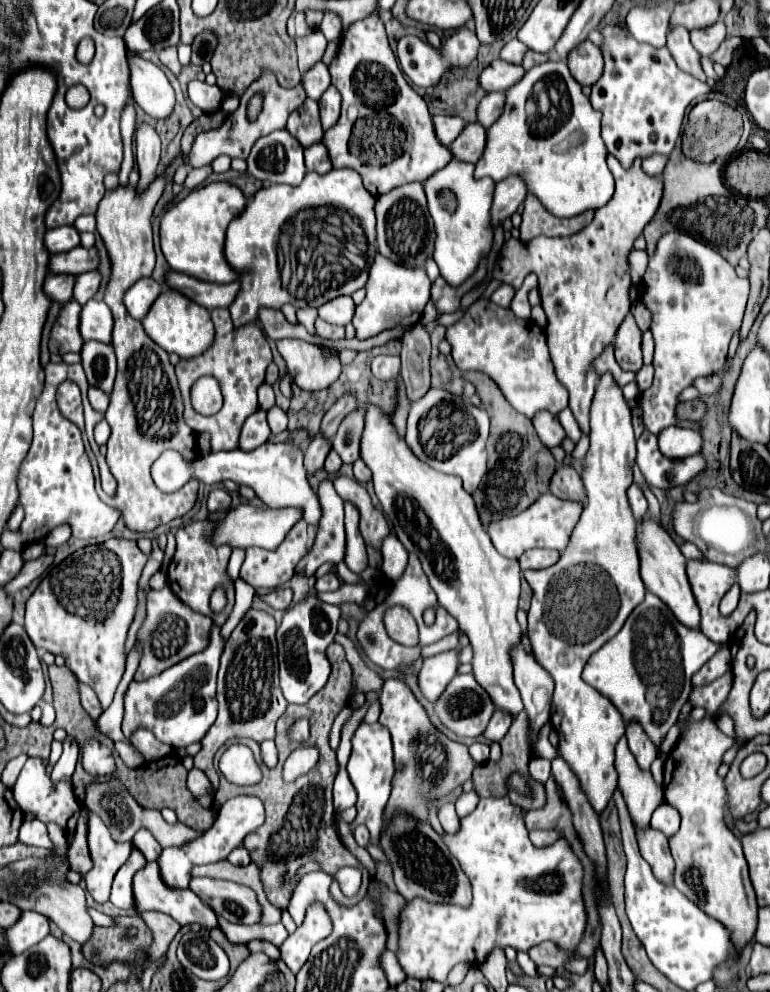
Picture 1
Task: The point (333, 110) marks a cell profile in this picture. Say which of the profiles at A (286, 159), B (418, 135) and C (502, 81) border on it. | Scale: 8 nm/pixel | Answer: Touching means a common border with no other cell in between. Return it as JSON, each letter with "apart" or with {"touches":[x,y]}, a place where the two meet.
{"A":"apart","B":{"touches":[340,106]},"C":"apart"}

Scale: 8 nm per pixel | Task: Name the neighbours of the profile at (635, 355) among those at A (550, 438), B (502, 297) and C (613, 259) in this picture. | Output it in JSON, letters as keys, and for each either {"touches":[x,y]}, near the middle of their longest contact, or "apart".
{"A":"apart","B":"apart","C":{"touches":[619,326]}}

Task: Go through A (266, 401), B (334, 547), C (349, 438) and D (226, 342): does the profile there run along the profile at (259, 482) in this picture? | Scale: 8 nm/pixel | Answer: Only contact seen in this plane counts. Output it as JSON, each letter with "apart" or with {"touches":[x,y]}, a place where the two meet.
{"A":"apart","B":{"touches":[321,507]},"C":"apart","D":{"touches":[225,450]}}

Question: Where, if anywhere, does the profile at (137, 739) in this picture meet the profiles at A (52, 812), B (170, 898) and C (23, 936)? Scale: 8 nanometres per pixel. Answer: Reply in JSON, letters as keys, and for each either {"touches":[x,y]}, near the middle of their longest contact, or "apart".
{"A":"apart","B":"apart","C":"apart"}

